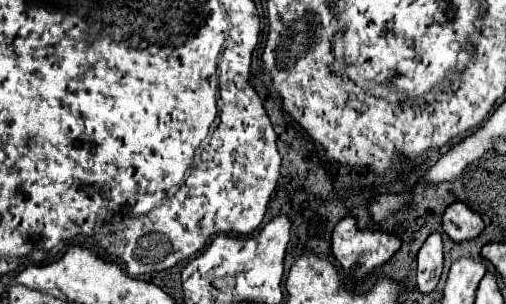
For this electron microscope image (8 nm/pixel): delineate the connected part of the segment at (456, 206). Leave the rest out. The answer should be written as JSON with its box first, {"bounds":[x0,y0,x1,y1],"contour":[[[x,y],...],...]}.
{"bounds":[443,203,483,241],"contour":[[[453,203],[443,215],[443,231],[453,241],[469,241],[483,229],[483,219],[465,203]]]}

